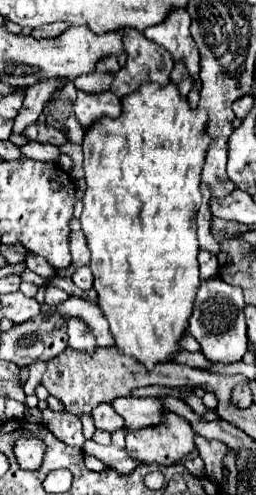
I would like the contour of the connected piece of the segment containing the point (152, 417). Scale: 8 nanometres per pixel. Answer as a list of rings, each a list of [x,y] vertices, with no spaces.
[[[118,397],[112,401],[112,407],[116,409],[118,415],[124,417],[124,427],[112,433],[112,445],[122,447],[124,437],[132,429],[142,429],[142,427],[154,427],[164,421],[164,405],[162,399],[158,397]]]

